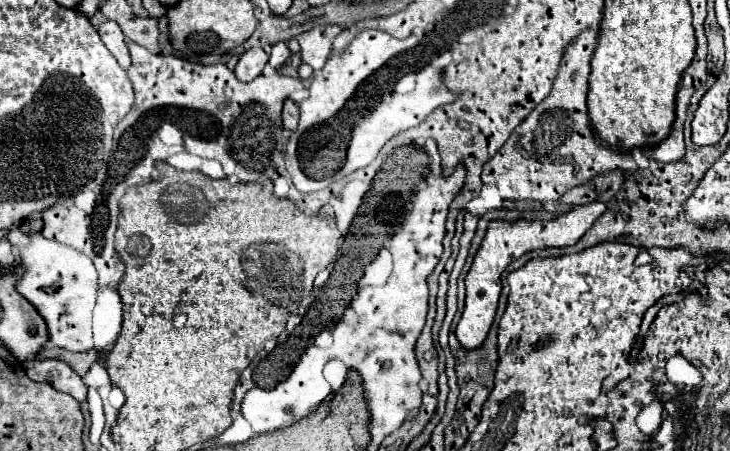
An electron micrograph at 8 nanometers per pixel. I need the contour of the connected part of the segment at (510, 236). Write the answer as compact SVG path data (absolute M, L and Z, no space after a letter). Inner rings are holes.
M591 202L585 206L575 206L569 214L563 214L555 220L549 222L505 222L505 220L495 220L489 224L489 230L485 234L485 240L473 260L473 266L469 274L465 276L465 286L467 286L467 298L465 298L465 310L463 316L455 328L455 336L459 344L467 350L481 348L485 342L489 328L495 320L495 310L497 302L501 296L501 274L503 270L517 258L521 258L527 252L533 250L545 250L545 248L565 248L577 244L577 240L593 226L593 222L607 210L603 202Z

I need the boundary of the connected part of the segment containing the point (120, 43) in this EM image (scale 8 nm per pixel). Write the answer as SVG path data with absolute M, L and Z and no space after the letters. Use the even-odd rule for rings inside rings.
M105 22L99 28L99 36L101 36L103 44L109 48L109 52L117 58L119 66L123 70L127 70L131 66L131 56L129 56L127 44L125 44L125 36L123 36L121 28L115 22Z

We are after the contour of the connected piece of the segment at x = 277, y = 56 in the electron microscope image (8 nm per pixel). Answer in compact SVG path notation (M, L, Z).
M273 44L271 54L269 54L269 64L271 64L273 68L281 68L283 64L287 64L289 56L291 56L291 52L289 52L287 44Z

